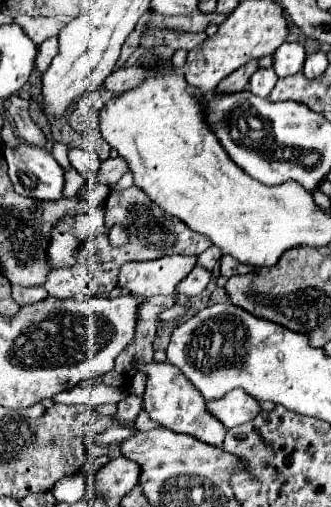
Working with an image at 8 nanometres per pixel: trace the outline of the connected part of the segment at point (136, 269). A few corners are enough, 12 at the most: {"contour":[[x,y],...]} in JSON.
{"contour":[[197,256],[131,261],[119,287],[133,295],[175,295]]}

